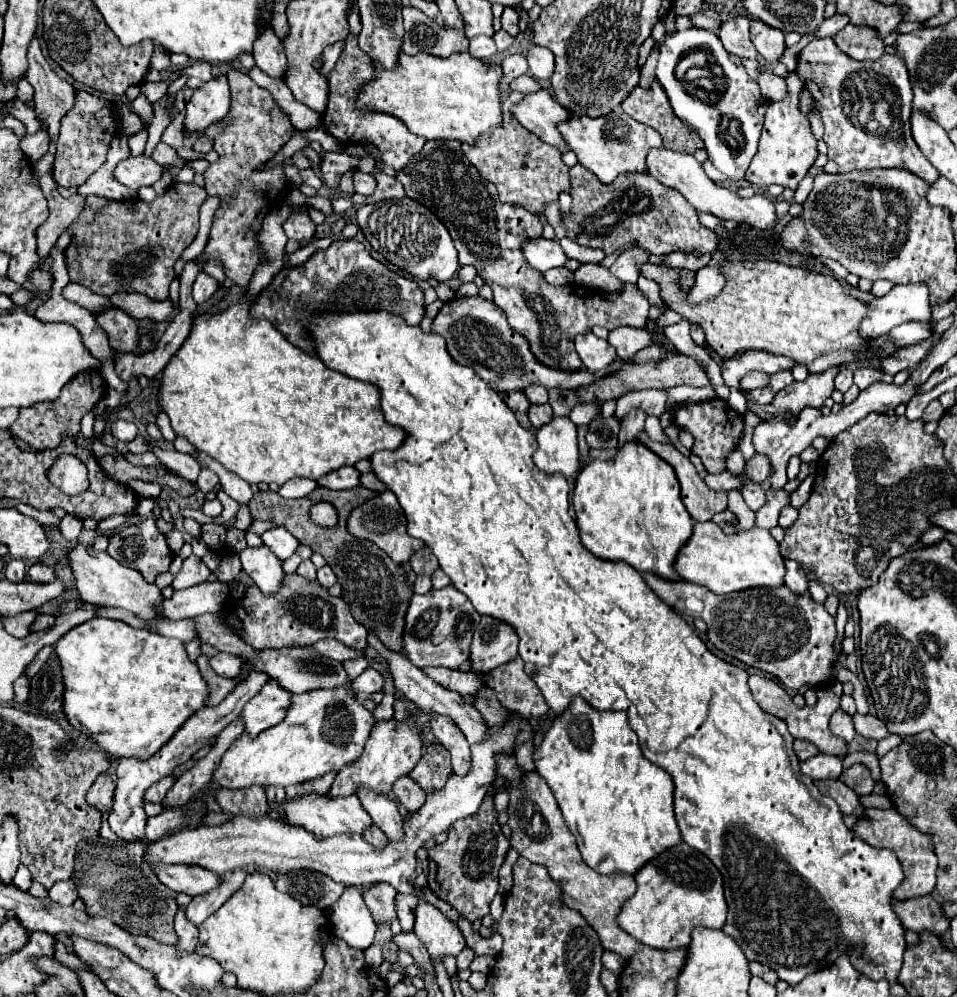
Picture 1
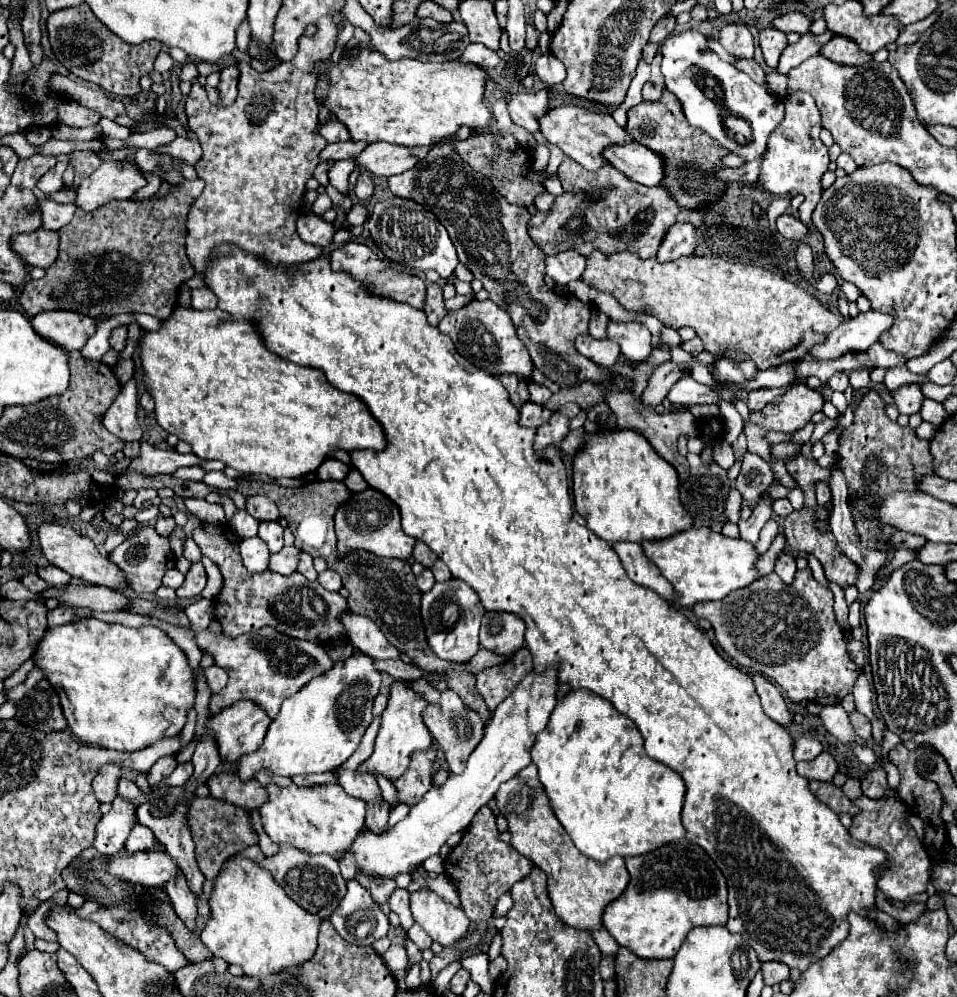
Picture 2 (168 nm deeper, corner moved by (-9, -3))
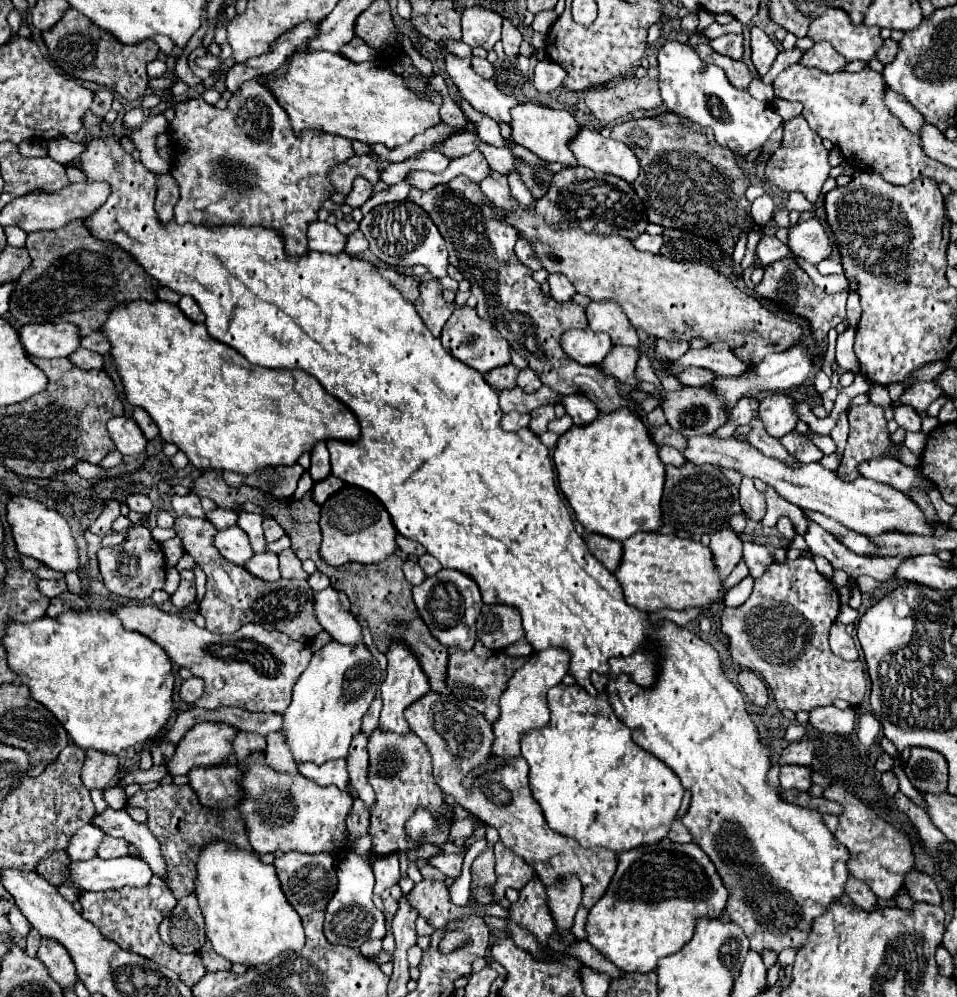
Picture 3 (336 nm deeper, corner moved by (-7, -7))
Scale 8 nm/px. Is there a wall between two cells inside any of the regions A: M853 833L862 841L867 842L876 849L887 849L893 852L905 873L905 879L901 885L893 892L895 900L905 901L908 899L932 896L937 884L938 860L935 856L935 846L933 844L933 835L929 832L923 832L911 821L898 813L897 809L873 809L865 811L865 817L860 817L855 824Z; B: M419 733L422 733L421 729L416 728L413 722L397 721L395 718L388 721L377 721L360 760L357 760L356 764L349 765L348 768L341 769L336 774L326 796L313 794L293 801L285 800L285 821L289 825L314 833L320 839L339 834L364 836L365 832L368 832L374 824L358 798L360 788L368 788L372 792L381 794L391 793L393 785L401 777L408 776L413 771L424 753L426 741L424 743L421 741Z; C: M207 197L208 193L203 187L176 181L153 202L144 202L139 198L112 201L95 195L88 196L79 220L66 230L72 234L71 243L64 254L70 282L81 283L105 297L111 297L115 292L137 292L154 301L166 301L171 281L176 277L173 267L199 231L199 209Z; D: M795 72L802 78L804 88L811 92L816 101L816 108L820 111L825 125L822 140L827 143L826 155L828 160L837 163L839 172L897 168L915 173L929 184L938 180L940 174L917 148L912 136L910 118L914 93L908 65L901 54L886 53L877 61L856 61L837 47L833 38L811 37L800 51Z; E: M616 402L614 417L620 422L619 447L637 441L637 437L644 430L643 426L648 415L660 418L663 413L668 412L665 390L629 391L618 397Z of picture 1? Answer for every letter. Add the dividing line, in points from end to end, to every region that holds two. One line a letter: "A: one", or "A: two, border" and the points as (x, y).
A: one
B: two, border (325, 796), (329, 798), (347, 795), (357, 796)
C: one
D: one
E: two, border (647, 415), (641, 409), (634, 408), (619, 421)

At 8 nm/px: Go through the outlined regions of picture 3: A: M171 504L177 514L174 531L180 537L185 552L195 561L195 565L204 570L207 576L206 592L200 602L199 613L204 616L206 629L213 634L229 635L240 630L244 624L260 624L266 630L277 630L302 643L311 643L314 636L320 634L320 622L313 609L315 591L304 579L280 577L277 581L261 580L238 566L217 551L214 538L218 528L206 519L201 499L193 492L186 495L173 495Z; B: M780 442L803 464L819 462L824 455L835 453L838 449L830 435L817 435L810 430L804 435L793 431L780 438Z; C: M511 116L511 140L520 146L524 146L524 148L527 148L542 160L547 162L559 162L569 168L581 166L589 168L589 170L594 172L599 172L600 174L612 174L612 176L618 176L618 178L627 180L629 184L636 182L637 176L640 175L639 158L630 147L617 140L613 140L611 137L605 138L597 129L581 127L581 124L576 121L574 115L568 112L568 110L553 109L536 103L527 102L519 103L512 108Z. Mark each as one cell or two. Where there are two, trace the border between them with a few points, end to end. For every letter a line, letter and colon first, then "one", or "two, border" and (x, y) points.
A: two, border (177, 516), (192, 516), (205, 519)
B: two, border (804, 435), (815, 445), (825, 454)
C: two, border (581, 127), (568, 143), (568, 147), (579, 165)

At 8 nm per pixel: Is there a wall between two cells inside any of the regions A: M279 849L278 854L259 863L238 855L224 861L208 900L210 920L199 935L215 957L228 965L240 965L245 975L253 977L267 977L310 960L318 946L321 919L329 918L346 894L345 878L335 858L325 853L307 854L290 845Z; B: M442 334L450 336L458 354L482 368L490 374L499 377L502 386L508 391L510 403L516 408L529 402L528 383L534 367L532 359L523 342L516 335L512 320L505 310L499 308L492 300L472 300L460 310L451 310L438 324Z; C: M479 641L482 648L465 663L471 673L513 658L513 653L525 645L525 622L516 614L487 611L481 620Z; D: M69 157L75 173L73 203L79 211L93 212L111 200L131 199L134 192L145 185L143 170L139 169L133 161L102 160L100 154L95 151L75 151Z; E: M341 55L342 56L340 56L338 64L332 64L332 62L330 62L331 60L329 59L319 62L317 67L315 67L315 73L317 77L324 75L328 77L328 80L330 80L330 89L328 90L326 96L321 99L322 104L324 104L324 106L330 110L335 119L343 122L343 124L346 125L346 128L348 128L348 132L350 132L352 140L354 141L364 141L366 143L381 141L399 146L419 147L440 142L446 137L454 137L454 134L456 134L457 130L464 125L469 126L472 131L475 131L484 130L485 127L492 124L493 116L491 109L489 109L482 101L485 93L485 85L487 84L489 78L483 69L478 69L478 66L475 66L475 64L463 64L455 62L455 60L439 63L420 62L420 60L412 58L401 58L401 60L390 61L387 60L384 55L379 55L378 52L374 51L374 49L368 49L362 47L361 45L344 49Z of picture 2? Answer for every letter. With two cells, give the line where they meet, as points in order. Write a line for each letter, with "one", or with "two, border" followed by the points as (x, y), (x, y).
A: two, border (258, 864), (264, 867), (273, 879), (300, 906), (314, 913), (320, 919)
B: two, border (498, 376), (514, 373), (528, 381)
C: two, border (482, 648), (493, 650), (499, 654), (512, 653)
D: two, border (103, 160), (88, 175), (75, 187)
E: one

